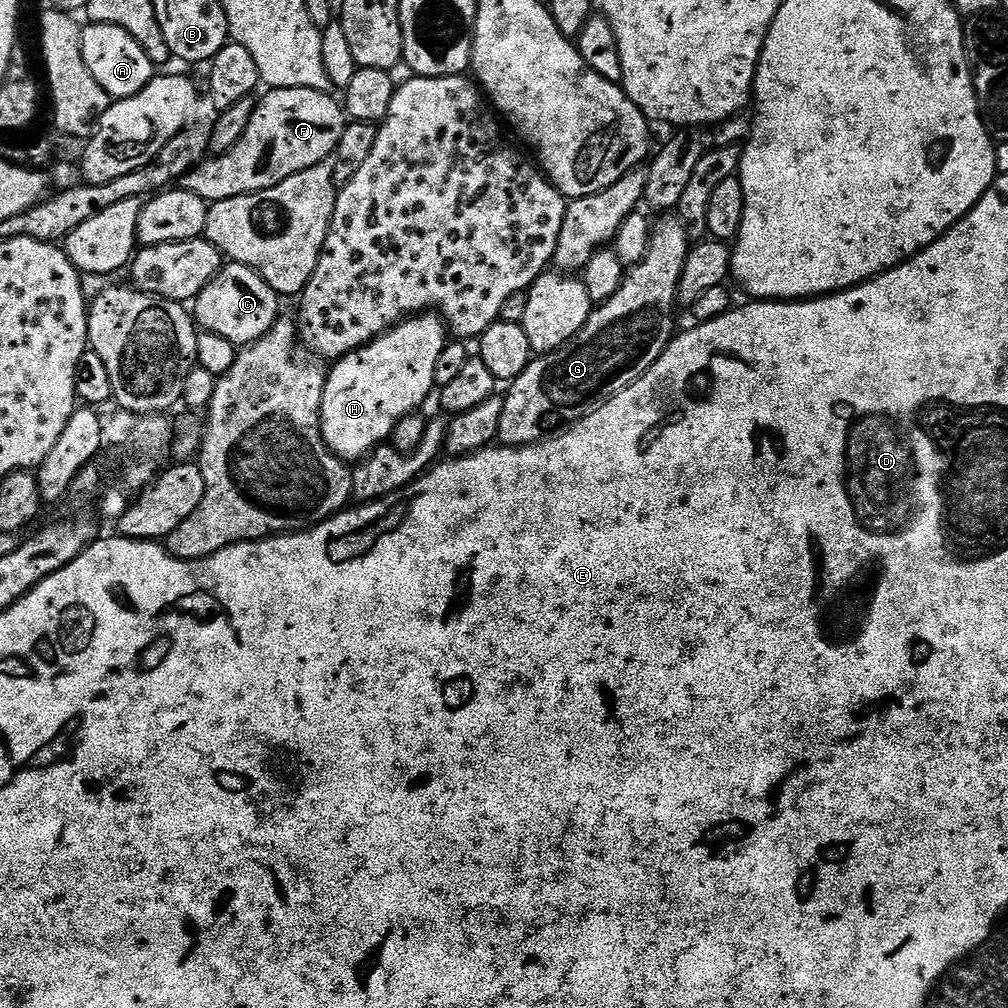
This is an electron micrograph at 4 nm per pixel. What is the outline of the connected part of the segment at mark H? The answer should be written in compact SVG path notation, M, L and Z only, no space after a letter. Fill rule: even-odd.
M413 314L400 321L394 328L371 340L355 352L347 352L327 369L324 393L320 407L320 429L324 444L334 455L345 462L361 460L367 452L385 443L391 437L394 426L411 412L423 409L428 395L433 395L434 365L446 343L446 326L436 314Z

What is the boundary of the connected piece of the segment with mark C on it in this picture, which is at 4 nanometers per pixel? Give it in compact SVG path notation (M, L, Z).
M228 262L196 295L194 319L203 331L218 334L218 338L226 338L231 344L247 346L272 329L281 315L280 303L278 293L253 268Z

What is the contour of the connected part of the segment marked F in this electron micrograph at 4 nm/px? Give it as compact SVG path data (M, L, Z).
M305 88L265 91L242 138L227 152L205 159L184 177L182 184L209 202L261 192L315 164L323 164L336 151L346 127L346 112L335 95Z

